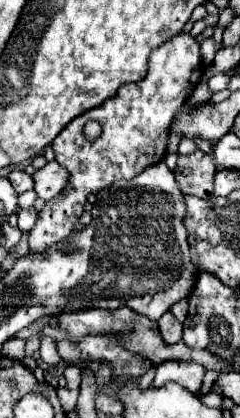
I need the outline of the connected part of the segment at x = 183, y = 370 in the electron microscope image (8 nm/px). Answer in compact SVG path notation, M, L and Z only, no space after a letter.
M165 361L161 365L155 367L155 381L153 387L161 387L169 381L179 383L181 387L185 387L191 393L197 393L201 389L201 381L203 381L205 369L203 365L195 363L195 361Z

